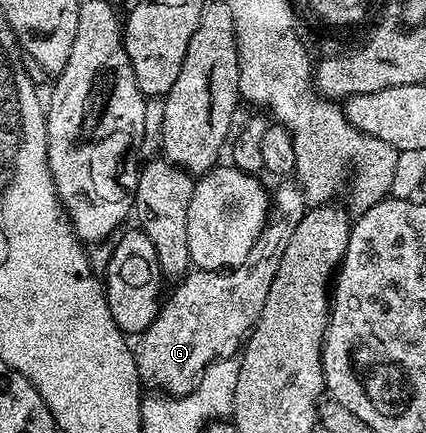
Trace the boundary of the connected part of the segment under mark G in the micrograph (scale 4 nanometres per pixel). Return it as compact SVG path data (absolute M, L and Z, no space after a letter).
M297 185L282 186L272 194L272 213L266 227L260 232L252 252L244 260L230 270L200 270L189 271L175 286L176 290L165 299L154 318L153 324L139 335L134 348L135 360L140 381L145 387L156 388L158 392L171 397L182 397L190 394L197 386L203 371L213 362L237 355L245 338L253 329L259 318L260 310L267 299L268 290L272 286L273 277L280 268L284 248L288 248L288 240L292 240L292 232L296 232L296 224L306 215L308 203Z

